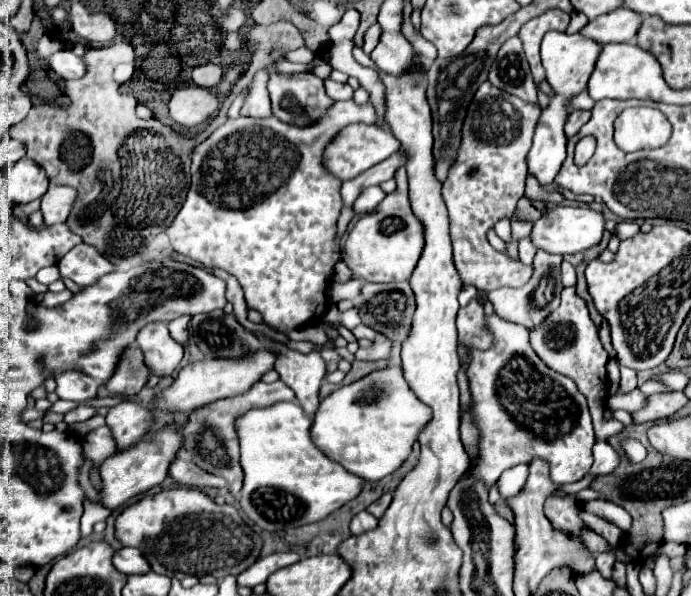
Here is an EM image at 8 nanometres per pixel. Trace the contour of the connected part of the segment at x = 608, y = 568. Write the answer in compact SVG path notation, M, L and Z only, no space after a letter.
M608 550L608 552L596 552L596 568L598 568L598 572L600 572L604 578L610 578L614 560L616 560L616 558L614 558L614 550Z

